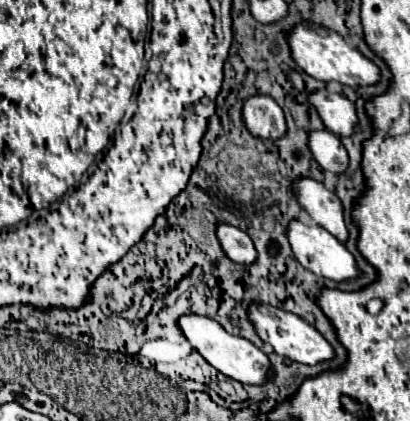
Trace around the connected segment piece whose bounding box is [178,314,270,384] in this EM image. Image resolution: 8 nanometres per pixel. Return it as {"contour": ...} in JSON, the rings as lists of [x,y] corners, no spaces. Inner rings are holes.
{"contour":[[[184,314],[178,318],[178,328],[182,330],[184,338],[192,344],[192,348],[208,362],[212,364],[218,372],[244,382],[244,384],[264,384],[270,372],[270,362],[268,356],[258,350],[252,342],[248,342],[242,336],[228,334],[216,320],[200,314]]]}

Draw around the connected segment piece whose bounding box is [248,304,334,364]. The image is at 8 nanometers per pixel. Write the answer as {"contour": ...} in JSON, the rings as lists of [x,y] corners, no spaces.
{"contour":[[[250,304],[248,306],[248,320],[254,326],[256,334],[262,338],[262,342],[270,344],[276,354],[288,356],[302,364],[318,364],[322,360],[328,360],[334,356],[332,346],[324,340],[324,336],[304,322],[300,316],[294,316],[292,312],[286,312],[282,308],[274,308],[270,304]]]}

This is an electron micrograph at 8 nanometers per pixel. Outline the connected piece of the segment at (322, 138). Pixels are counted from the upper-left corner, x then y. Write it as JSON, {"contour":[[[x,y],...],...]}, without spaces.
{"contour":[[[314,130],[308,136],[308,148],[314,156],[314,160],[326,170],[340,174],[348,166],[348,154],[340,142],[338,136],[334,136],[330,130]]]}

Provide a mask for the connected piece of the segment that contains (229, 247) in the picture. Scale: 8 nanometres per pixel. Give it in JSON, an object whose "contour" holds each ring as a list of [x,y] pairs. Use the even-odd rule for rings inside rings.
{"contour":[[[218,222],[216,224],[216,236],[220,240],[220,246],[222,246],[224,254],[230,260],[234,260],[238,264],[250,264],[250,262],[256,260],[254,244],[252,244],[250,236],[246,232],[242,232],[240,228]]]}

